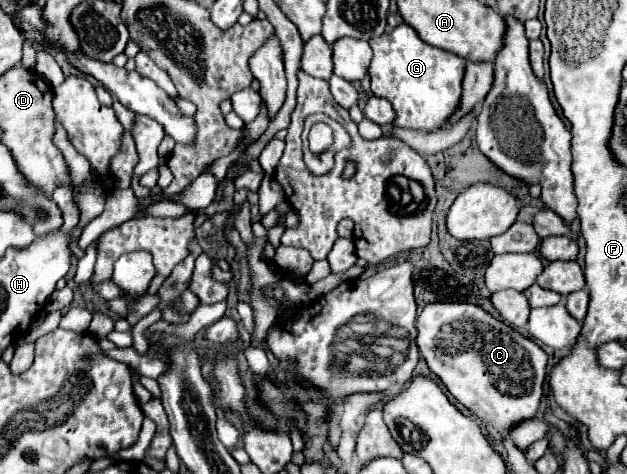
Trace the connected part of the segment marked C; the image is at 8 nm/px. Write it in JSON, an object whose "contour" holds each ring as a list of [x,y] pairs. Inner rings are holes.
{"contour":[[[427,303],[417,317],[415,341],[419,353],[427,361],[427,367],[443,381],[443,385],[459,403],[469,407],[487,423],[487,431],[493,439],[501,441],[501,431],[507,431],[511,425],[517,425],[521,419],[531,419],[537,413],[543,395],[541,381],[545,381],[545,351],[503,321],[491,317],[483,307],[471,303]]]}

